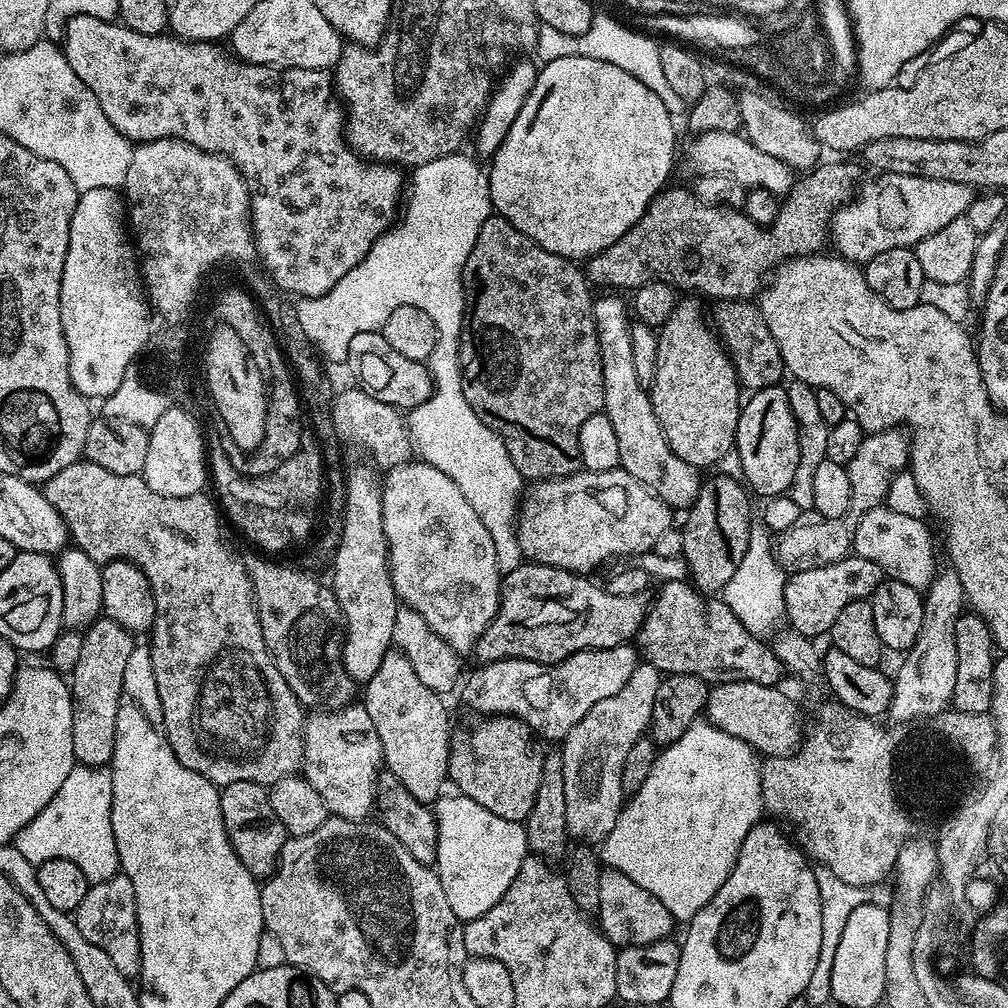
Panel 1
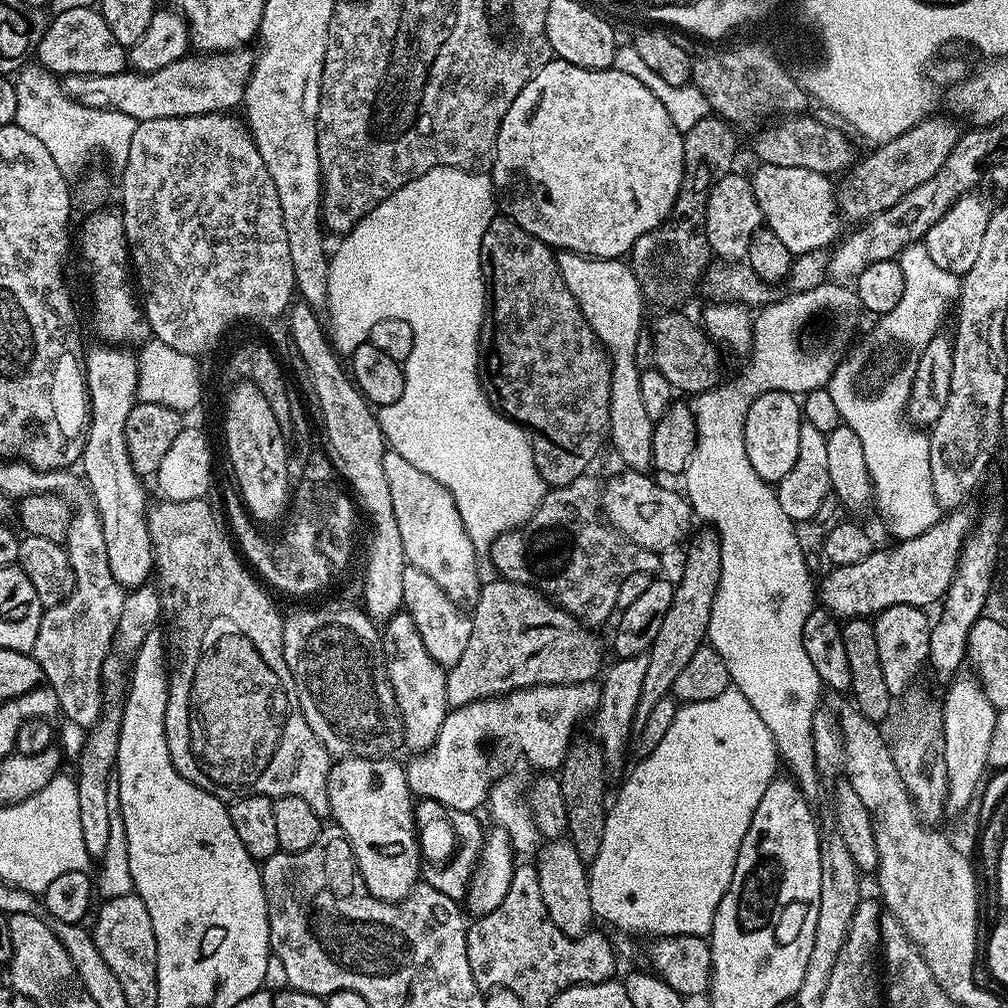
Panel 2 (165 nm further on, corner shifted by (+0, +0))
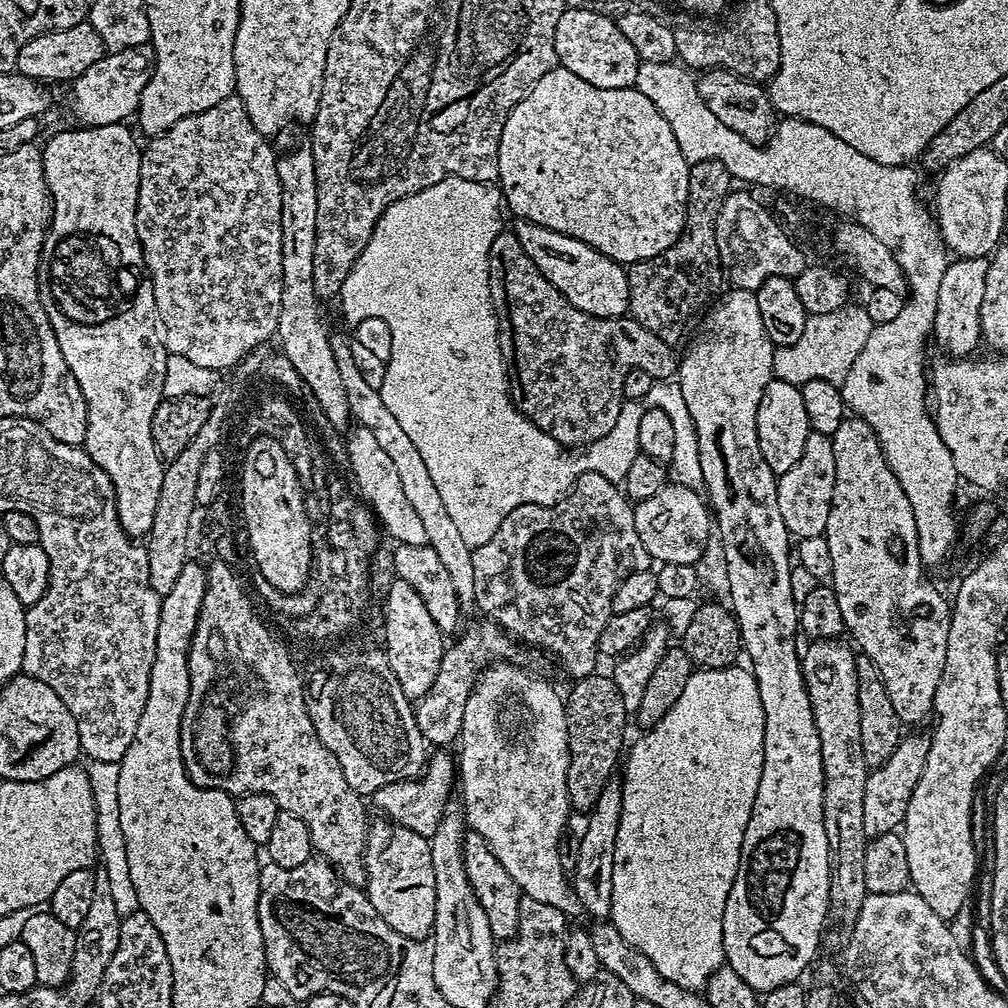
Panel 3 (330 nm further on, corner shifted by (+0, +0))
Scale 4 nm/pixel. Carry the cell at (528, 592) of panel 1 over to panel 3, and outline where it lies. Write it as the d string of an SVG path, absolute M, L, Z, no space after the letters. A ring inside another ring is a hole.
M484 618L481 621L481 624L474 625L457 644L449 643L445 647L442 666L438 666L438 678L434 678L434 686L415 701L418 730L429 745L448 746L451 740L453 743L459 737L466 698L472 692L472 685L476 683L477 676L493 661L508 662L515 657L512 655L515 654L517 645L513 637L493 620Z

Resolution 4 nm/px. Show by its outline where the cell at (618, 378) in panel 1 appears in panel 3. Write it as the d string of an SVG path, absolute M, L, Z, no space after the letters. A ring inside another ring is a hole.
M517 219L514 231L522 250L538 266L538 270L554 287L563 294L578 310L591 316L618 316L623 317L628 312L630 302L630 286L625 265L612 260L606 254L594 250L594 246L586 246L586 242L578 242L578 238L570 238L566 234L558 234L554 230L546 230L546 226L538 226L529 220Z

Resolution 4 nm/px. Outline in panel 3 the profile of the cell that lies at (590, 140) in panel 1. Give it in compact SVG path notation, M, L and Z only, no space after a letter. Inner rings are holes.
M559 66L552 68L514 106L510 118L506 118L506 126L502 126L502 138L498 146L498 187L502 193L503 203L513 212L513 217L529 220L538 226L546 226L546 230L554 230L558 234L566 234L570 238L578 238L578 242L586 242L586 246L594 246L602 254L606 254L619 264L630 265L642 262L646 258L654 258L665 252L683 232L684 215L686 214L687 186L689 164L682 158L682 150L678 150L678 141L674 138L674 130L670 130L670 122L658 114L658 106L646 98L634 86L618 90L602 90L598 86L590 86L590 82L582 82L578 74L570 74L570 70Z

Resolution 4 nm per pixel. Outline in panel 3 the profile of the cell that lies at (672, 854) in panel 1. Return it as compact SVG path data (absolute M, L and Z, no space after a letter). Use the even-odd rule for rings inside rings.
M747 667L701 668L693 671L689 682L683 687L682 696L666 711L664 717L647 729L636 741L631 741L622 764L622 818L618 822L618 838L614 842L614 866L612 867L612 915L610 923L672 984L689 990L703 989L710 974L718 970L724 959L724 935L722 934L722 918L726 914L726 898L730 898L730 886L734 886L734 878L738 874L738 862L742 854L742 838L746 834L746 822L750 822L750 814L754 810L754 798L758 794L758 782L762 778L762 758L764 757L764 715L762 702L758 694L756 680Z

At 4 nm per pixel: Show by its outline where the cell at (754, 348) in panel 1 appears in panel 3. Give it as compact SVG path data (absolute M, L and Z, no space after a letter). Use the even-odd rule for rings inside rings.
M501 230L498 238L494 238L488 269L492 305L500 321L500 349L504 355L512 401L527 420L557 440L561 449L583 450L592 444L592 436L596 436L596 400L604 400L604 433L611 437L621 405L618 394L623 390L626 374L635 368L653 373L657 381L672 380L677 375L678 356L672 353L675 352L673 345L662 342L658 334L650 334L646 326L634 319L591 316L578 310L578 306L570 303L540 273L538 266L534 266L526 250L522 250L515 231Z

